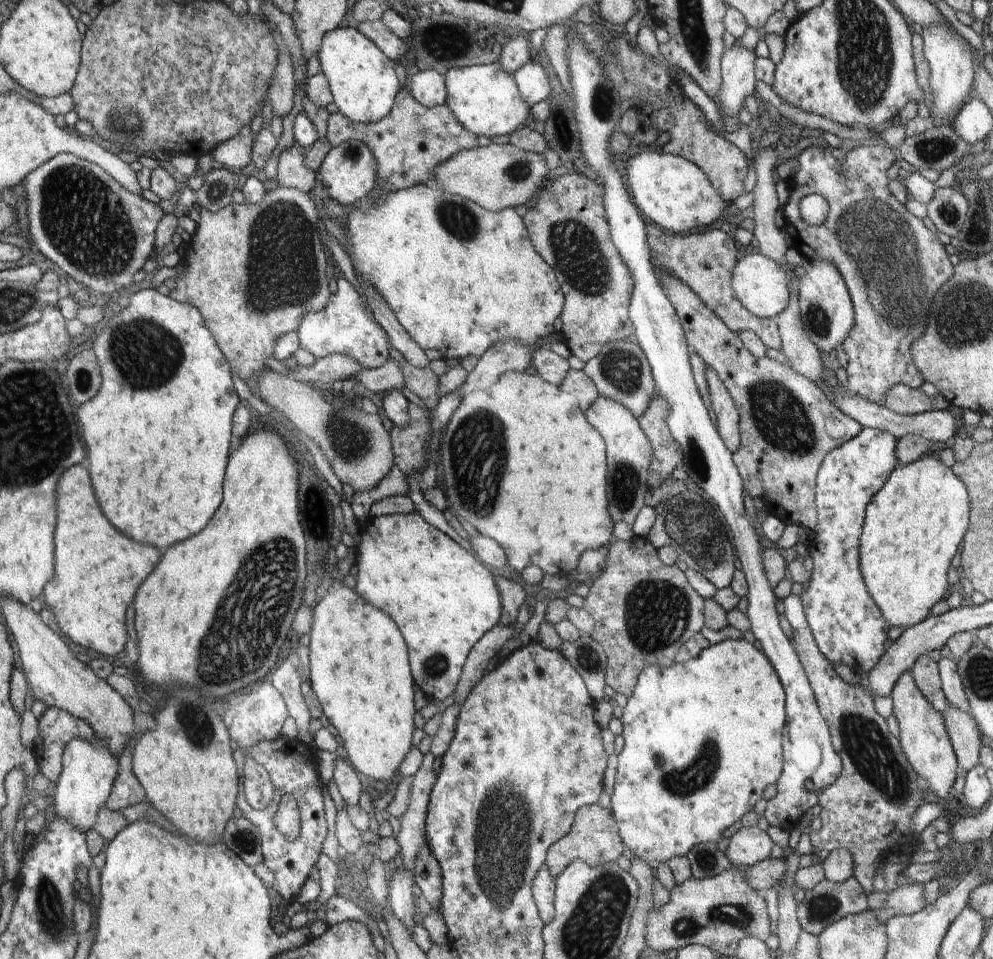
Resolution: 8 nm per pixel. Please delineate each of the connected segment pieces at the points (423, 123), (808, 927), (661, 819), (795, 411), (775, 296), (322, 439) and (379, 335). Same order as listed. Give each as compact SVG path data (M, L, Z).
M400 90L394 100L389 116L372 124L351 122L341 113L329 114L327 140L331 147L338 147L348 140L357 139L365 143L378 162L377 184L388 184L390 190L408 189L415 185L432 183L434 168L443 164L460 150L477 148L477 137L458 122L447 105L427 108L418 100Z
M853 877L839 884L825 879L805 893L804 899L797 904L797 919L799 920L801 931L816 937L824 932L824 928L827 928L830 924L846 916L865 912L868 909L866 894L862 886L860 886L860 882Z
M731 639L711 645L702 650L699 656L688 662L674 663L668 668L648 666L640 672L632 696L628 697L628 704L623 709L622 737L625 741L624 750L617 756L616 781L611 795L612 806L609 811L616 820L618 833L622 843L631 852L642 858L644 862L668 862L672 858L688 855L688 852L701 843L719 843L724 836L724 830L742 819L748 812L754 811L755 804L763 798L766 787L776 784L783 768L782 732L785 731L785 693L778 679L776 670L770 660L746 640Z
M666 270L659 280L668 300L676 310L691 351L698 354L704 363L716 372L736 406L741 444L738 452L733 454L733 462L740 474L743 490L755 500L762 499L770 513L778 516L785 525L804 526L812 531L817 524L815 488L818 470L832 450L852 440L862 432L863 427L856 420L842 414L828 400L826 391L812 380L794 372L790 366L767 357L756 358L750 354L744 348L739 334L729 330L728 326L709 310L682 280L668 274Z
M751 254L737 260L732 268L731 288L738 301L748 312L755 316L773 319L781 314L789 304L788 274L774 260L759 254Z
M271 369L264 370L255 380L253 390L258 398L282 413L302 435L318 445L340 482L352 486L354 492L374 488L395 465L391 434L378 415L355 408L347 400L328 404L319 390L308 383L296 382Z
M338 279L338 290L330 294L330 300L324 310L308 312L298 328L300 345L303 350L316 356L318 360L332 354L342 354L356 360L363 369L378 369L391 358L390 338L380 324L368 313L360 295L346 279Z

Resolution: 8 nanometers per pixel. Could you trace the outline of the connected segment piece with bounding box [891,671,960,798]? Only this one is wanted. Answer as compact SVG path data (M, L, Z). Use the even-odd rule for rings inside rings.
M910 671L904 672L894 686L891 694L893 715L900 727L899 742L906 760L914 768L921 782L928 783L934 794L946 798L952 792L954 782L958 778L958 760L944 726L943 716L922 697L920 690L912 680Z

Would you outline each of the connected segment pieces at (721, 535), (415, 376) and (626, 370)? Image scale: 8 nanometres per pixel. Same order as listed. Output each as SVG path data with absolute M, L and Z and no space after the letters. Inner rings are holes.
M687 489L666 502L650 528L647 540L657 550L664 546L672 546L680 561L686 562L691 570L700 572L717 590L721 590L729 587L734 572L739 568L734 554L735 548L731 544L732 539L726 538L726 530L730 534L726 525L726 520L714 500L701 498Z
M406 361L400 364L400 368L402 368L406 388L418 396L428 411L434 410L440 402L439 377L429 366L418 368Z
M622 340L604 344L598 355L586 362L583 372L594 382L600 396L622 404L622 408L628 408L636 420L644 416L650 400L657 395L650 366L636 341Z

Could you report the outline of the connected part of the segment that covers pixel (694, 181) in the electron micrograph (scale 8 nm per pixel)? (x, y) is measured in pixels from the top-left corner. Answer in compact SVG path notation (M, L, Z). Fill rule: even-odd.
M644 151L623 165L635 206L650 220L672 232L700 230L729 215L728 204L712 188L706 176L692 162L660 151Z

